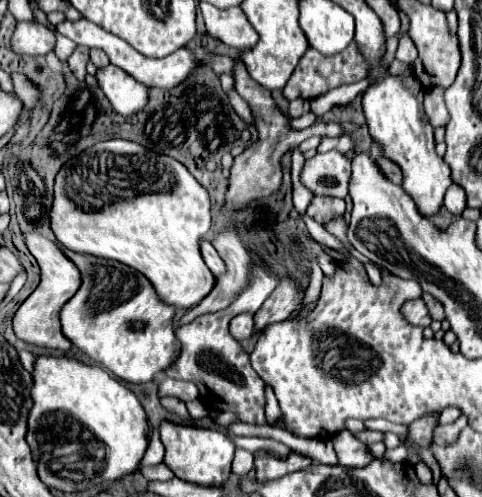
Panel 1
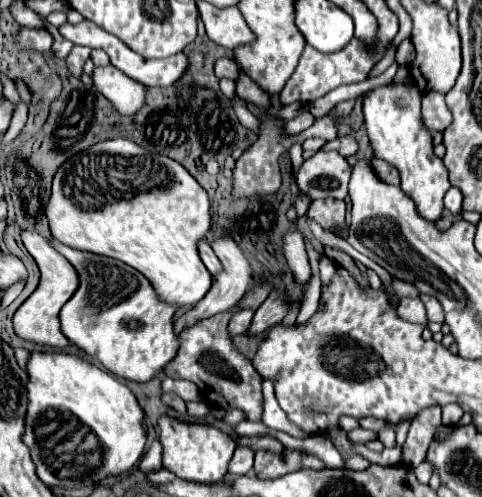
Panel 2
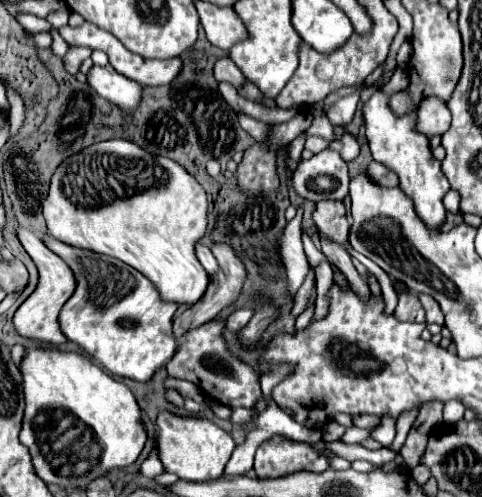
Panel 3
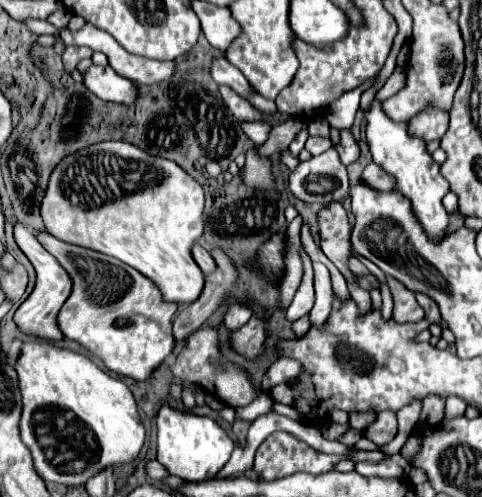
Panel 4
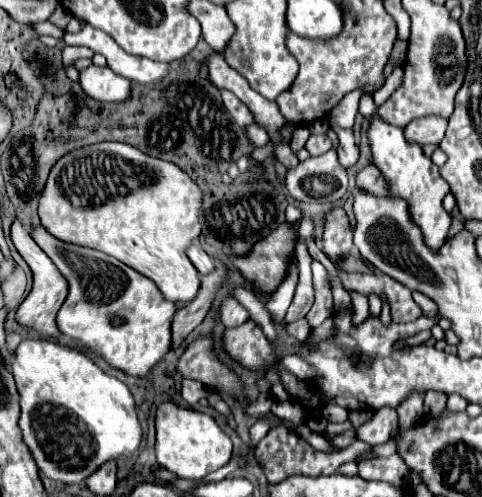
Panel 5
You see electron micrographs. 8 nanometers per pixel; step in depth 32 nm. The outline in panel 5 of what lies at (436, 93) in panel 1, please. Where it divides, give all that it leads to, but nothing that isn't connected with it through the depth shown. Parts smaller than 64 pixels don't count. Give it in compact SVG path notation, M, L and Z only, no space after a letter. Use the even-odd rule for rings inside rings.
M426 116L424 120L412 120L404 128L404 138L406 142L426 146L426 144L436 144L444 138L446 132L446 120L440 120L440 116Z

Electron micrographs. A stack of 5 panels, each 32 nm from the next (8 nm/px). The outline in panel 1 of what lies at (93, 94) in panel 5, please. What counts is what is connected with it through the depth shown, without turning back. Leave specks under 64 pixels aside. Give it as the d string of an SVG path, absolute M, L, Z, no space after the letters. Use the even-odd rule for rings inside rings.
M112 64L106 68L98 68L96 82L114 110L122 116L140 112L140 108L144 108L144 104L148 102L148 88L138 80L132 80L132 76Z

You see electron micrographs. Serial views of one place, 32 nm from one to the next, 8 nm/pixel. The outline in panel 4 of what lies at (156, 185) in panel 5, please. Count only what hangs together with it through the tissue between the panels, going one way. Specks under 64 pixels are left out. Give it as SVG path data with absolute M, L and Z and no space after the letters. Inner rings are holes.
M100 142L100 144L92 144L88 148L82 148L74 154L68 154L66 158L62 158L58 162L58 166L52 170L50 174L50 180L48 180L48 188L46 188L46 194L40 202L40 216L44 220L44 226L46 226L46 232L50 232L52 236L56 236L58 240L62 242L68 242L68 244L76 244L76 246L86 246L86 248L92 248L92 250L98 250L98 252L104 252L108 256L114 256L118 260L122 260L124 264L136 268L138 272L142 272L146 278L150 278L162 292L164 300L168 302L176 302L176 304L190 304L194 302L202 288L204 288L204 274L200 272L200 268L196 268L196 262L192 260L190 256L190 248L192 244L202 236L204 232L204 220L202 220L202 210L204 210L204 190L202 186L192 178L188 176L176 162L172 160L164 160L164 158L156 158L156 156L150 156L146 152L142 152L138 146L134 144L128 144L128 142Z

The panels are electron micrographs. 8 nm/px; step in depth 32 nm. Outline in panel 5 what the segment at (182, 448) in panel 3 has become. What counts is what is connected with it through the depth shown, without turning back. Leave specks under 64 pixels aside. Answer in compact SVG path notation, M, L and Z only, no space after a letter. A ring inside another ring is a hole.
M160 402L156 408L156 458L162 468L178 474L180 478L200 480L218 466L228 464L232 456L232 442L220 430L210 414L196 412L174 402Z

